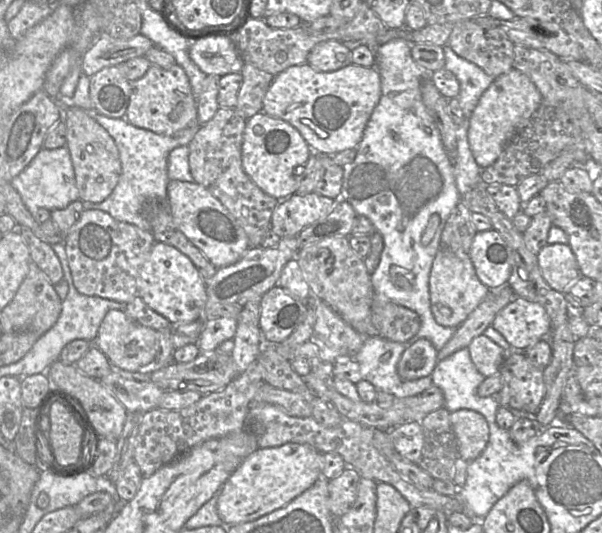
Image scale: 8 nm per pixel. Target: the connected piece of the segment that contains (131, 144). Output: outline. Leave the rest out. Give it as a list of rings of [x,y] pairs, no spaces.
[[[92,109],[87,113],[95,119],[114,139],[119,150],[122,172],[111,195],[101,203],[84,203],[84,209],[102,210],[115,220],[127,222],[151,232],[147,219],[147,206],[151,202],[167,202],[168,156],[179,146],[189,146],[195,136],[196,126],[189,126],[173,135],[161,135],[136,127],[125,118],[110,118]]]

